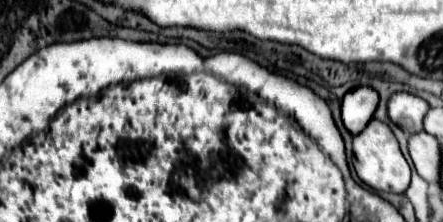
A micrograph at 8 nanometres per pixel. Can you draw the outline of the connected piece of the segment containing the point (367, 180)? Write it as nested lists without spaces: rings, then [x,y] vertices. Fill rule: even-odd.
[[[371,119],[369,125],[353,139],[353,153],[357,159],[357,161],[353,161],[353,167],[357,171],[357,177],[365,185],[369,185],[375,191],[391,191],[391,193],[407,191],[409,179],[411,179],[411,167],[409,167],[407,159],[403,157],[399,143],[387,123]]]

